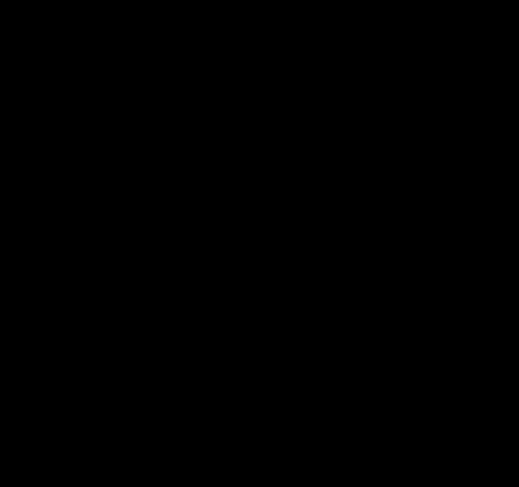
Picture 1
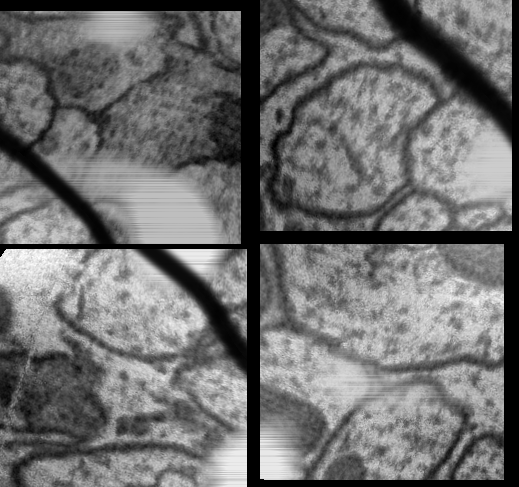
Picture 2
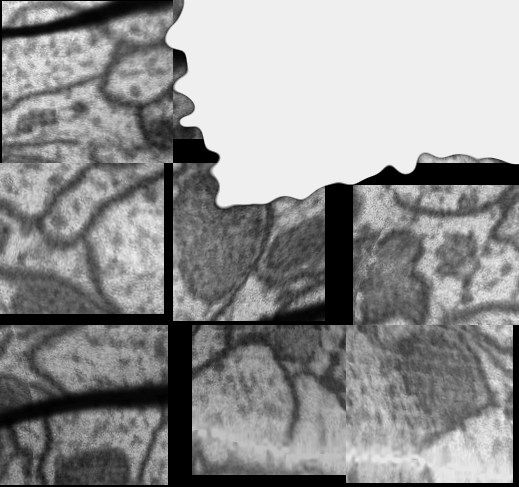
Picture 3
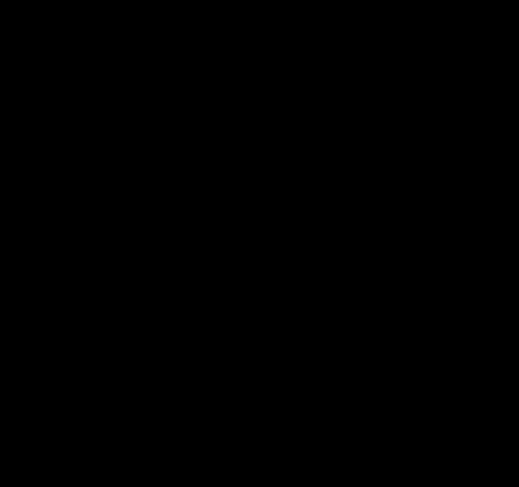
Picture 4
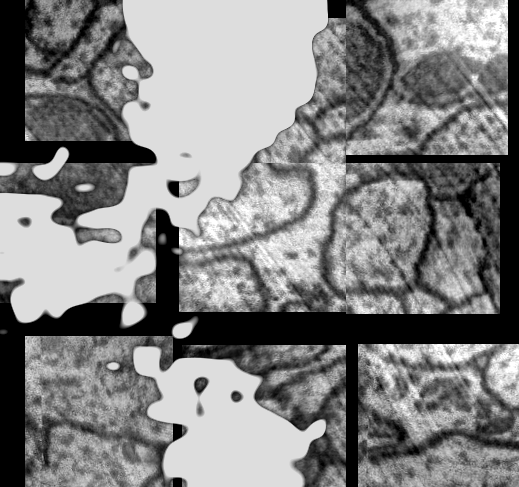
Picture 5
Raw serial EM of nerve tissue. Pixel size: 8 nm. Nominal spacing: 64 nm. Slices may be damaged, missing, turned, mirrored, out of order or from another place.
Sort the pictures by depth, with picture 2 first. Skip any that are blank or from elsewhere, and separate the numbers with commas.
2, 3, 5

